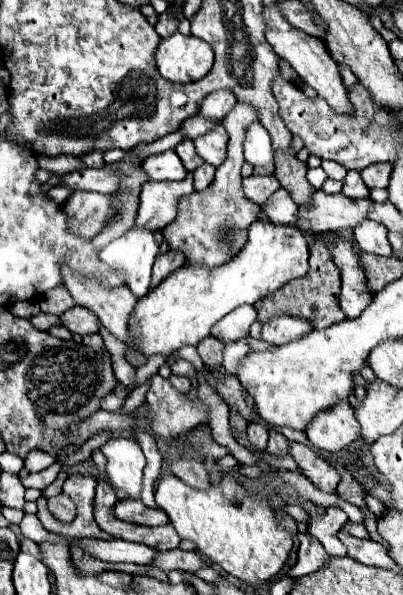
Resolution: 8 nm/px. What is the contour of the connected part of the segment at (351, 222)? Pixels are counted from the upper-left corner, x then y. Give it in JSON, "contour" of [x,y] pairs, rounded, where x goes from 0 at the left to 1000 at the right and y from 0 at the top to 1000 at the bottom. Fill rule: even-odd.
{"contour":[[[787,319],[767,353],[742,353],[742,366],[762,370],[767,390],[841,390],[881,387],[916,360],[926,346],[921,333],[876,336],[851,326],[806,326]]]}

